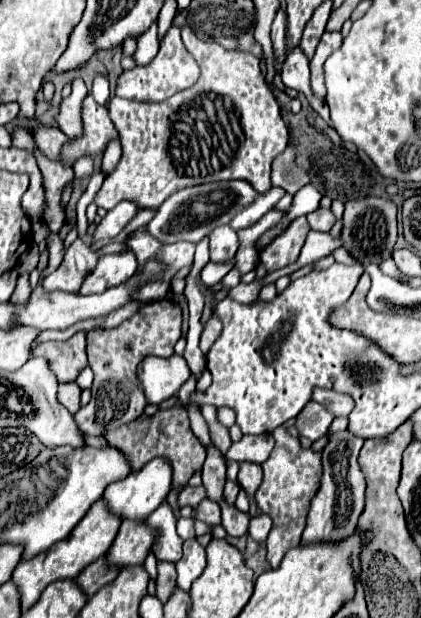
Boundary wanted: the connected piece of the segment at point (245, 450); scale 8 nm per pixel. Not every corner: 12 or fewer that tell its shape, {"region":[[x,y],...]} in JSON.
{"region":[[270,434],[244,435],[225,454],[227,460],[261,464],[274,447]]}

